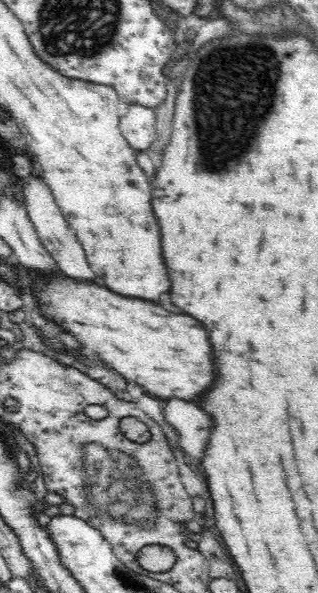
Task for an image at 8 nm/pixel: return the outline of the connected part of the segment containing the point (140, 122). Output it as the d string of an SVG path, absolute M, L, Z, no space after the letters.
M141 104L125 107L120 117L120 130L129 147L137 151L151 147L151 143L157 139L155 115Z

